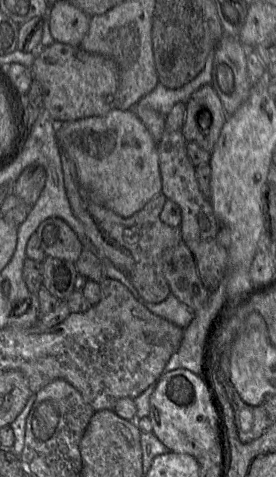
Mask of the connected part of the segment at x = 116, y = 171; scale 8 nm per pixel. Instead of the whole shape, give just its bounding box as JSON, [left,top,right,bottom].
[56,108,162,218]

